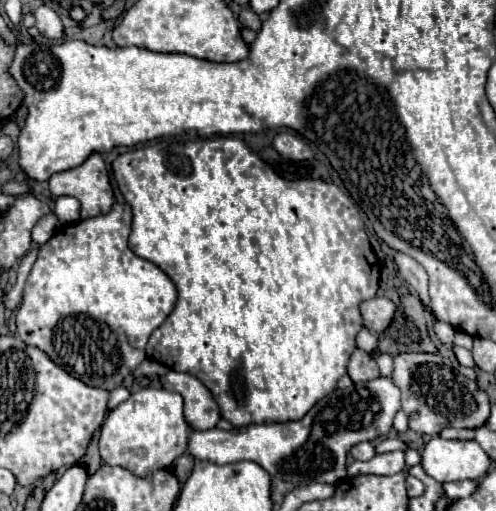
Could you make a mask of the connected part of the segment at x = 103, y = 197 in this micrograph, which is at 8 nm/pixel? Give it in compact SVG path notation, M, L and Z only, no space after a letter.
M98 152L90 154L84 164L52 174L50 192L54 196L74 196L82 204L82 218L106 214L114 202L106 164Z

